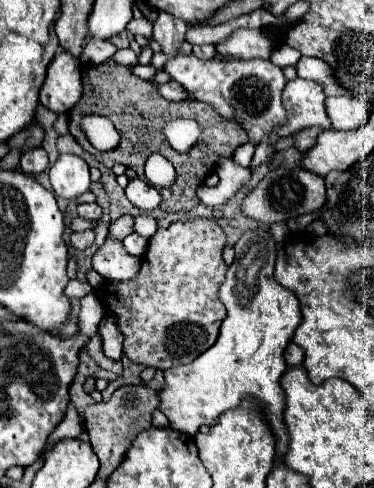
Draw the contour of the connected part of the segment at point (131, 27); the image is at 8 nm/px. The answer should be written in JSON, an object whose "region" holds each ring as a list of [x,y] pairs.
{"region":[[[145,18],[131,20],[131,22],[127,24],[127,30],[129,30],[131,34],[141,34],[141,36],[145,36],[145,38],[151,38],[153,23],[149,22],[149,20],[145,20]]]}

